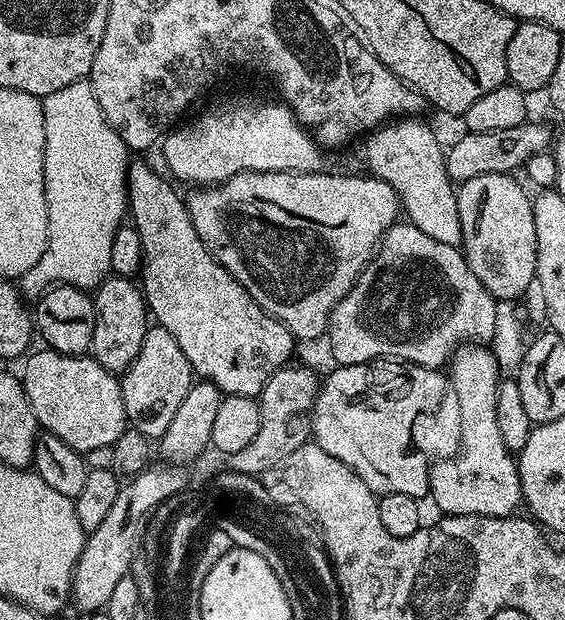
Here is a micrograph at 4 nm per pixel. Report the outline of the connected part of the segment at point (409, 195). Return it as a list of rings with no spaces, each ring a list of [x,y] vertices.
[[[414,116],[384,123],[366,134],[363,145],[363,161],[367,164],[366,172],[372,177],[379,177],[399,196],[402,212],[407,213],[406,220],[425,231],[437,243],[462,246],[461,215],[457,211],[459,194],[456,186],[447,174],[447,159],[444,146],[439,146],[435,133]]]

